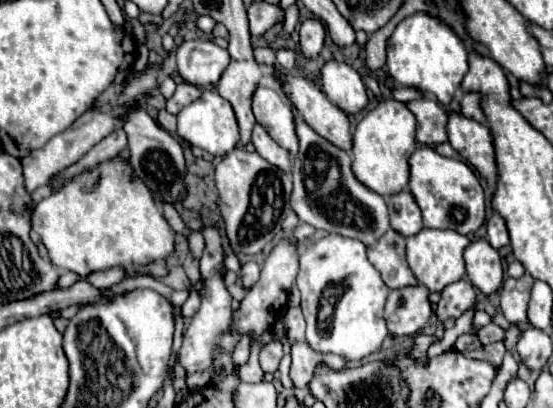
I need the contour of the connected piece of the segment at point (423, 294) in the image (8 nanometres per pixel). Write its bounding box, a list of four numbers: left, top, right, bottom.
[384,284,432,336]

